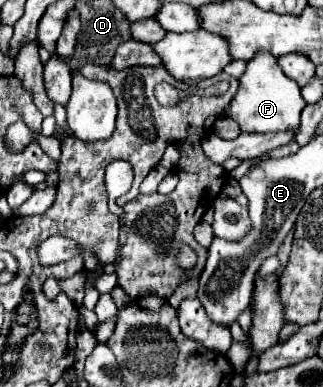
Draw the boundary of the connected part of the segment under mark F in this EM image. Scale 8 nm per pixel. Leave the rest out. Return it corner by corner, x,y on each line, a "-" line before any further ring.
257,53
255,59
247,63
245,75
239,79
239,91
231,99
229,109
225,111
227,117
239,123
241,131
245,133
271,133
271,131
297,131
301,111
307,103
301,97
301,91
297,83
285,73
281,73
281,67
277,59
271,53

